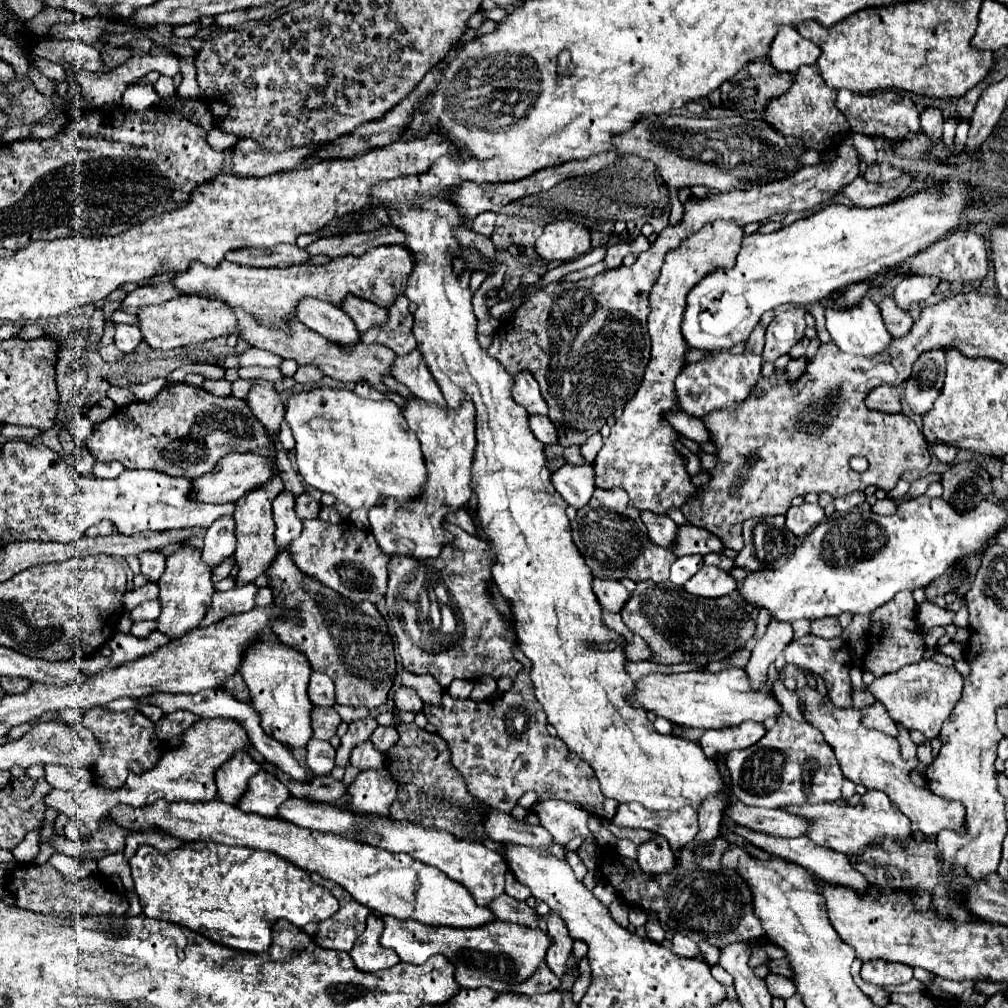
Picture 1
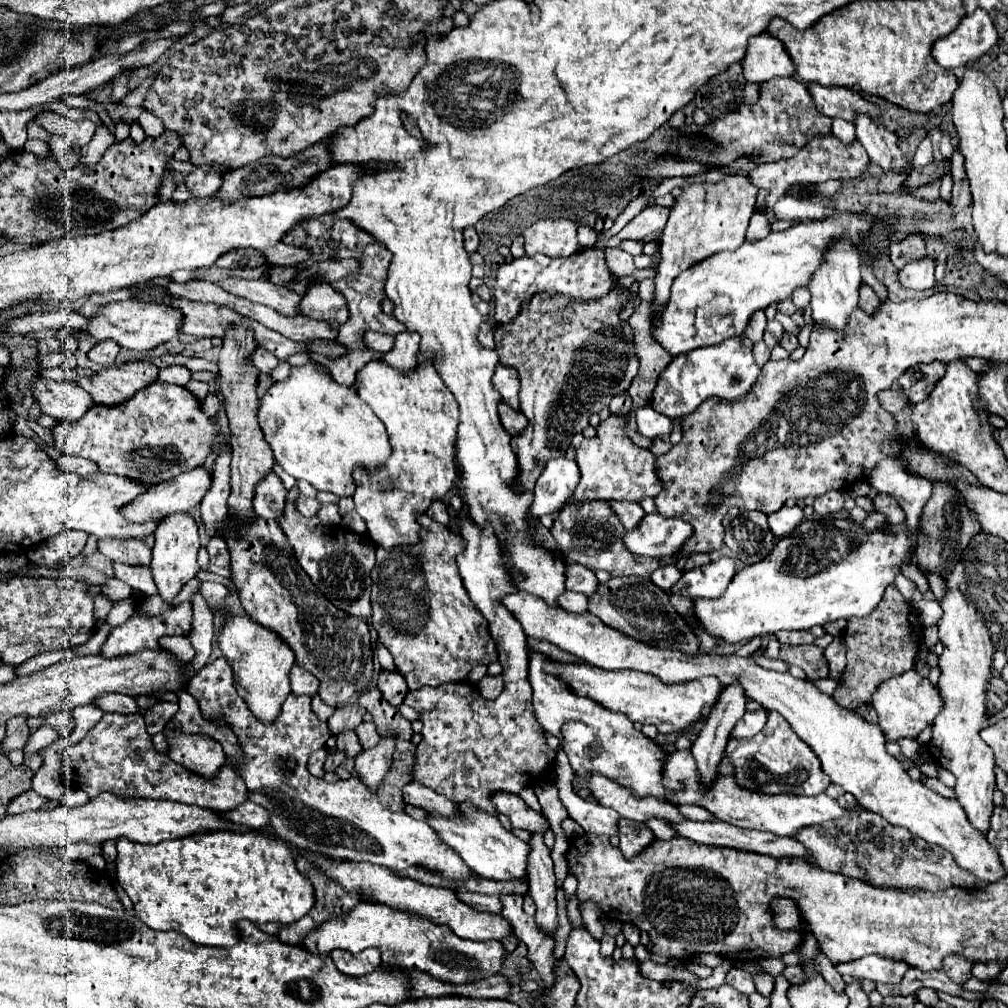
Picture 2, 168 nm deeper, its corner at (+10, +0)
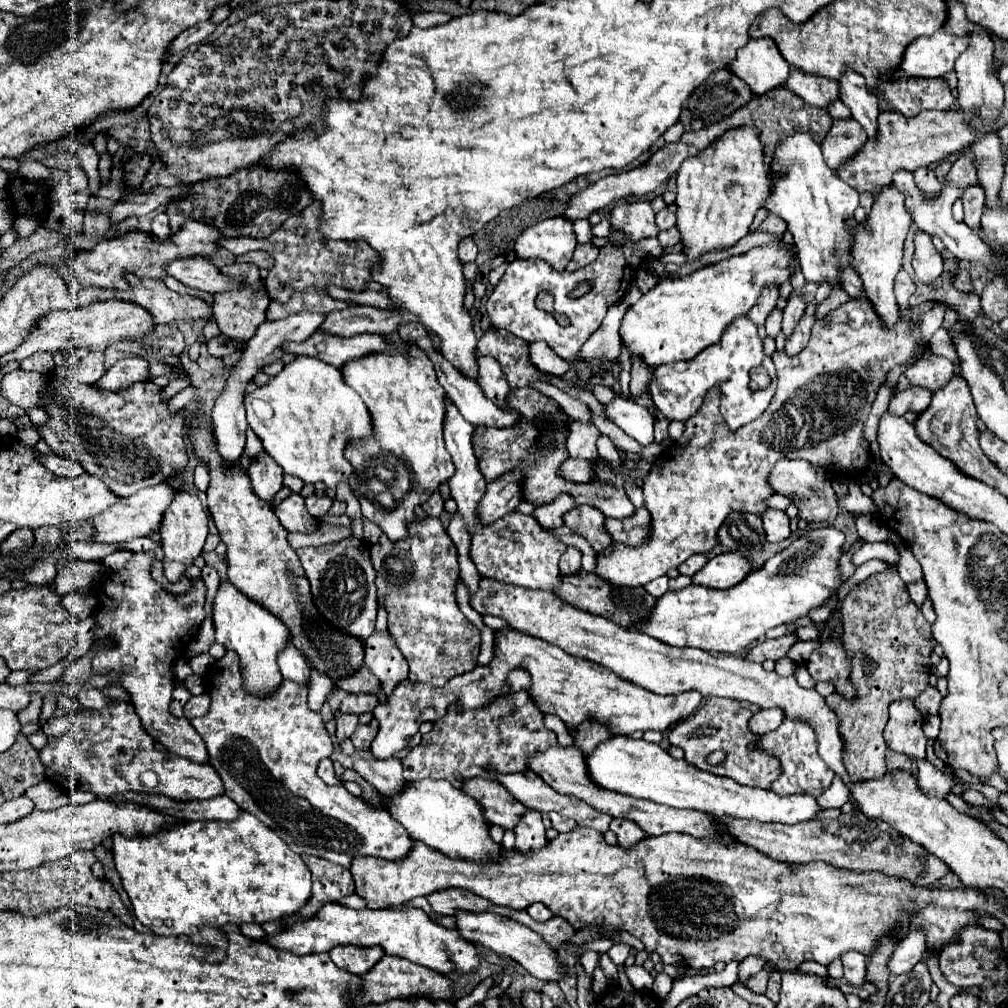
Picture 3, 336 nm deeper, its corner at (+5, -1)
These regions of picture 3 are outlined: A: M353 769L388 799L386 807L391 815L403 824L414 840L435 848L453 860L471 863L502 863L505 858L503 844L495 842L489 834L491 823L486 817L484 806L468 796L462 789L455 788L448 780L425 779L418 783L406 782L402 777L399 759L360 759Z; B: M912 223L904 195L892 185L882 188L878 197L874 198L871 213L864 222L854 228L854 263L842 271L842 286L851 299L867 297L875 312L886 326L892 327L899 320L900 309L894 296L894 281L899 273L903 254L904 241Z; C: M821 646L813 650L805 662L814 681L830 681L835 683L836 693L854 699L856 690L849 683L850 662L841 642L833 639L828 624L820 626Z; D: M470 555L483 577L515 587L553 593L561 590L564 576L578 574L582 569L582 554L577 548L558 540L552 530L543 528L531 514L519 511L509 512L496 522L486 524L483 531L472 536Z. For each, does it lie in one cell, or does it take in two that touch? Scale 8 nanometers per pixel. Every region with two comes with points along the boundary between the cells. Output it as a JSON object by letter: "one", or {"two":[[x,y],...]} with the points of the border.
{"A":{"two":[[407,782],[405,789],[400,794],[391,795],[387,798]]},"B":{"two":[[852,266],[859,275],[865,295]]},"C":"one","D":{"two":[[568,546],[558,562],[559,571],[563,577]]}}

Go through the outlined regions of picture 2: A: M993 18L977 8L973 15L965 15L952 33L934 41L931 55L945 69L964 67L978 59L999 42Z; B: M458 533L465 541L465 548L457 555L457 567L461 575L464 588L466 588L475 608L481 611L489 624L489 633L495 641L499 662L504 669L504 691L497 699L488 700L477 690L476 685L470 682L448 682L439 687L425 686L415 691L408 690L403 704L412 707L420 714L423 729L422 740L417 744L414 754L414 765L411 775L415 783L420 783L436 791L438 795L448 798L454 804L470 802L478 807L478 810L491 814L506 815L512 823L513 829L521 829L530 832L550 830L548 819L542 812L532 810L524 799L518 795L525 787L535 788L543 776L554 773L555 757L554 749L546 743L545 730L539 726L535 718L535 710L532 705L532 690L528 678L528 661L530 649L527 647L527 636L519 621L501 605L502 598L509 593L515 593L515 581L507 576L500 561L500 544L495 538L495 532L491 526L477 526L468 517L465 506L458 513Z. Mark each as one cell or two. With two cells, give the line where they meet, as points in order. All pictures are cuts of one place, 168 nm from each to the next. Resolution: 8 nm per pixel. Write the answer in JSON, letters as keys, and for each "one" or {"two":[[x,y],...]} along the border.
{"A":"one","B":{"two":[[517,794],[506,790],[498,790],[491,798],[496,813]]}}

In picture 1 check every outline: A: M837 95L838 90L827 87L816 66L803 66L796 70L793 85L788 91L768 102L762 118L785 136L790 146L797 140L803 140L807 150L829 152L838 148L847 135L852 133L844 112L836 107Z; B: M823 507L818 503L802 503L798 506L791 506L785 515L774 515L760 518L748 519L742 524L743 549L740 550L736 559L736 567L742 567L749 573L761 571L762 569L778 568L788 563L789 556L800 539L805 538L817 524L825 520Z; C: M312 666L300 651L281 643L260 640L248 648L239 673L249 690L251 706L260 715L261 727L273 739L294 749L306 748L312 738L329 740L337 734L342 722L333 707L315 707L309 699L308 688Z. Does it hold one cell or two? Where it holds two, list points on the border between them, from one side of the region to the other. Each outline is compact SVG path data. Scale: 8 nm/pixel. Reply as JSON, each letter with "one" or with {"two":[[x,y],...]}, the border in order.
{"A":"one","B":{"two":[[785,515],[785,525],[799,539]]},"C":{"two":[[314,707],[311,709],[310,715],[313,737]]}}

